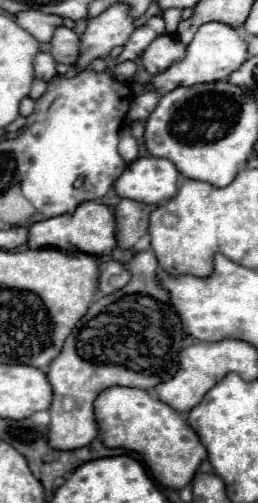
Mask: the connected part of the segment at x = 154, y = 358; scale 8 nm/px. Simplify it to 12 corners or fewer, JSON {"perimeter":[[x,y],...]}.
{"perimeter":[[136,253],[48,367],[50,445],[98,437],[94,401],[180,369],[188,335]]}

